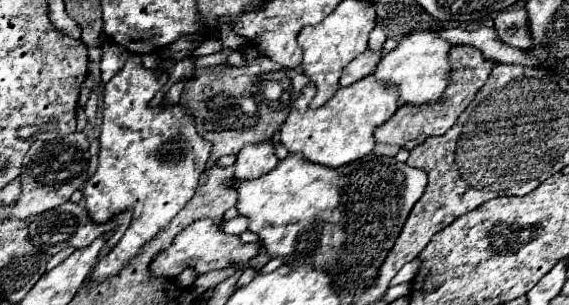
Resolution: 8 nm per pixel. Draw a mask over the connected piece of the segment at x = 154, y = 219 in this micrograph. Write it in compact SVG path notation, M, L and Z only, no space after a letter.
M132 53L124 67L104 85L98 169L82 185L84 205L92 223L108 223L124 211L132 211L132 221L116 247L94 265L90 279L84 283L86 287L112 279L130 257L136 257L142 247L176 217L194 197L198 179L208 161L210 143L196 133L186 109L178 105L166 111L148 107L162 83L164 79L148 71L142 65L142 57Z

